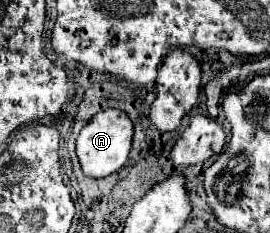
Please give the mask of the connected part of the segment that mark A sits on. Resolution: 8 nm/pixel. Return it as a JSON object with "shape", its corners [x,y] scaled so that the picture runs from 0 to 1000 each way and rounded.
{"shape":[[[389,468],[344,494],[344,511],[300,554],[285,588],[285,674],[300,691],[307,742],[330,760],[396,760],[441,734],[485,648],[493,605],[493,528],[478,494],[448,468]]]}

